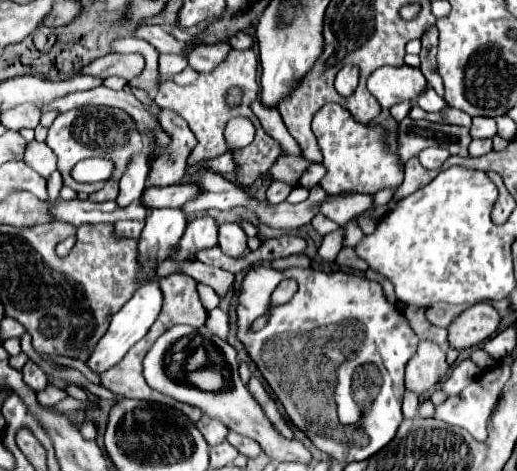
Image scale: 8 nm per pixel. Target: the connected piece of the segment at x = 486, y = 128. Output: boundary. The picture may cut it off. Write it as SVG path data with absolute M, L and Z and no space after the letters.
M472 117L470 135L478 137L478 139L494 137L496 135L496 121L492 117Z

